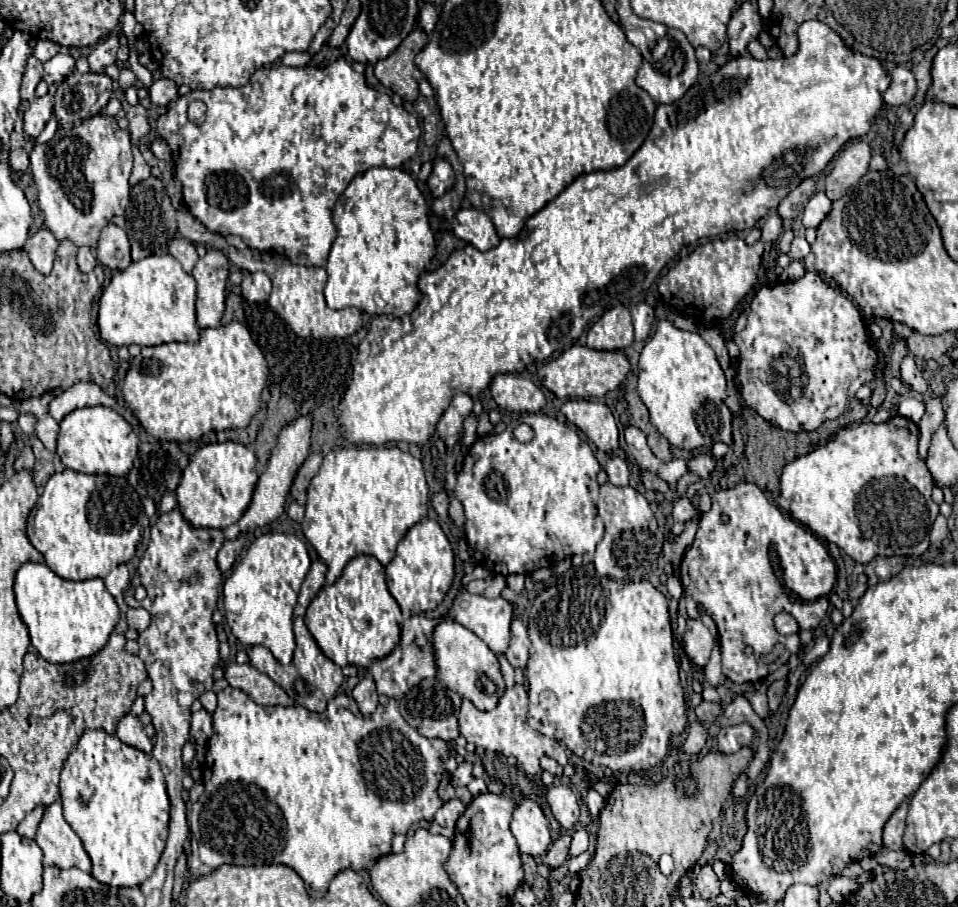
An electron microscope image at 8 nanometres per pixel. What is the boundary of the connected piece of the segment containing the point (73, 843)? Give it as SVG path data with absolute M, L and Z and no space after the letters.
M60 802L46 808L38 826L36 844L44 852L44 866L58 866L62 870L80 868L84 872L92 872L90 856L86 854L80 836L64 820Z

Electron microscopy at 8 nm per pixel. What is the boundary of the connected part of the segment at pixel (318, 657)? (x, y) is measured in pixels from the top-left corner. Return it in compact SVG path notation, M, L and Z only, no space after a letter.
M294 618L294 636L296 636L296 652L294 652L294 660L292 664L282 665L268 648L264 646L254 646L248 650L248 656L250 656L250 664L256 666L260 672L268 674L278 686L282 686L292 698L296 704L308 708L308 710L314 710L314 712L324 712L326 710L326 702L330 698L334 698L336 690L342 686L344 682L344 674L342 674L342 668L338 664L334 664L330 658L324 656L324 652L318 648L316 640L312 638L312 634L308 632L306 624L302 618Z

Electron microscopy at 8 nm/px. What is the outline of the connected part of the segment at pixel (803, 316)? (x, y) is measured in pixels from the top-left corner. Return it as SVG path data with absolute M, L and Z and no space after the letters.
M806 272L794 282L760 288L750 304L746 328L736 334L736 344L742 352L736 382L746 406L770 424L790 432L816 430L822 422L838 418L854 400L856 390L874 380L874 366L878 362L862 316L852 300L826 284L816 272Z

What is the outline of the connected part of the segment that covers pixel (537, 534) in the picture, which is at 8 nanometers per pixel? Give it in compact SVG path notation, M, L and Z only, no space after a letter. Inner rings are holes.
M538 412L538 414L522 414L518 420L512 420L508 424L508 428L506 428L504 434L486 434L486 436L480 436L474 442L474 446L470 448L468 456L464 458L464 466L462 466L462 470L458 474L458 484L456 484L456 490L454 490L456 498L462 502L464 512L466 512L466 536L468 536L468 544L470 544L470 554L476 558L476 562L482 568L486 568L490 572L496 572L496 574L504 574L504 576L508 576L508 574L532 574L538 568L552 566L552 564L556 564L556 562L560 562L560 560L564 560L568 556L574 556L574 554L580 554L586 564L592 562L594 548L596 548L596 544L604 536L604 524L602 524L602 518L598 516L597 510L600 496L600 485L597 482L597 475L601 469L596 456L594 456L594 452L592 452L592 448L570 426L560 424L556 418L546 416L542 412ZM522 422L528 424L528 426L532 426L532 430L534 430L534 438L528 444L518 442L514 438L514 434L512 434L512 430L516 428L516 424L522 424Z

